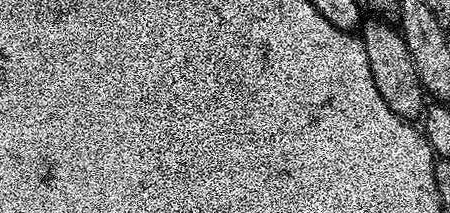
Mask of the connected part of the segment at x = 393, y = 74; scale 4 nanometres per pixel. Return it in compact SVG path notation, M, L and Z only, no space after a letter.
M383 19L367 20L361 25L361 51L367 57L367 71L375 92L389 103L389 111L414 122L424 112L425 94L417 67L413 67L413 55L409 55L409 47L405 47L405 39L394 24L386 25Z

